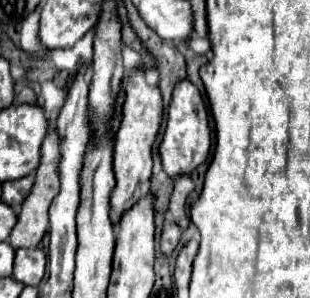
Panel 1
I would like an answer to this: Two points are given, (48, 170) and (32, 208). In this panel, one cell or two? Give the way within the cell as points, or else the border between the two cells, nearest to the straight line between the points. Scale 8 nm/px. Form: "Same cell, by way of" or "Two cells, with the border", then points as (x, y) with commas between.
Same cell, by way of (41, 188)

